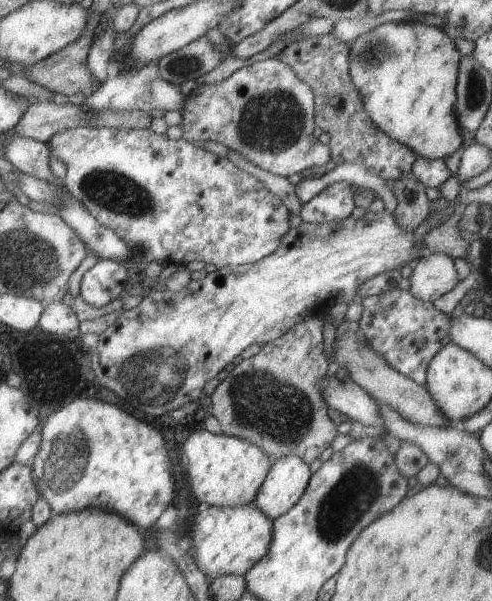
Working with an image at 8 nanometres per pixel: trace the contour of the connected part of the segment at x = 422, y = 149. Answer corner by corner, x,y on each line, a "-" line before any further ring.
414,19
380,24
359,36
349,51
349,73
363,100
369,119
387,137
427,159
446,159
463,147
457,119
457,84
461,52
445,31

